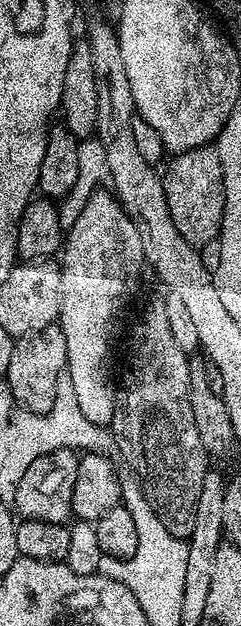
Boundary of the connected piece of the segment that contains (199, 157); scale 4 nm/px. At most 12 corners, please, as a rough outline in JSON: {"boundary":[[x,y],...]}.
{"boundary":[[218,146],[178,152],[162,176],[185,241],[218,240],[225,193]]}

